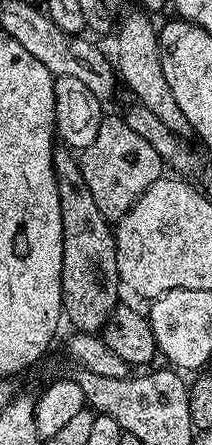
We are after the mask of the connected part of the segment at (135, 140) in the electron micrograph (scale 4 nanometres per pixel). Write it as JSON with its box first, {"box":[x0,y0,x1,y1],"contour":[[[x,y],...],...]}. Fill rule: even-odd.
{"box":[80,115,164,223],"contour":[[[122,115],[103,116],[96,139],[92,139],[92,143],[81,150],[80,164],[84,179],[88,182],[88,191],[92,191],[96,207],[100,207],[100,215],[104,215],[111,223],[121,220],[138,202],[140,195],[148,191],[148,187],[152,187],[152,183],[156,183],[164,173],[164,162],[160,155],[156,155],[156,147],[152,147],[148,139],[136,135]]]}

